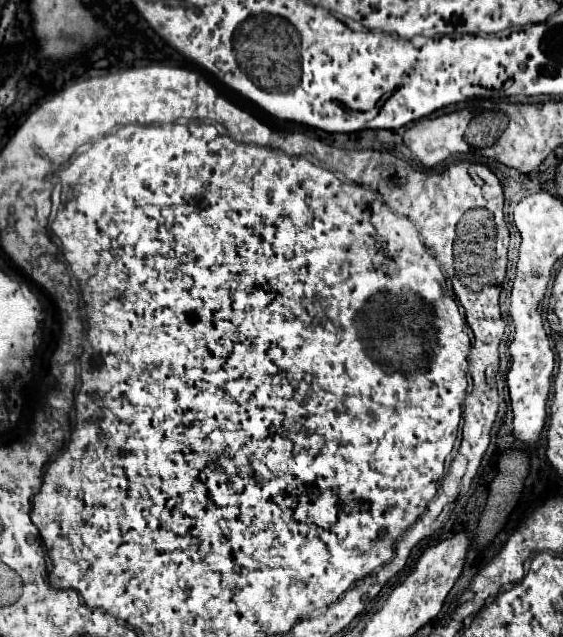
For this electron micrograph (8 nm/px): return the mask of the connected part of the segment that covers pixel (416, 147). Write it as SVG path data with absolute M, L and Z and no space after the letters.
M469 108L458 109L458 111L452 111L452 113L444 113L440 117L422 117L422 119L418 119L416 123L412 123L406 129L404 143L420 159L422 165L436 167L438 163L442 163L450 155L468 153L470 151L468 143L464 141L464 131L466 131L470 119L472 119L472 113Z

